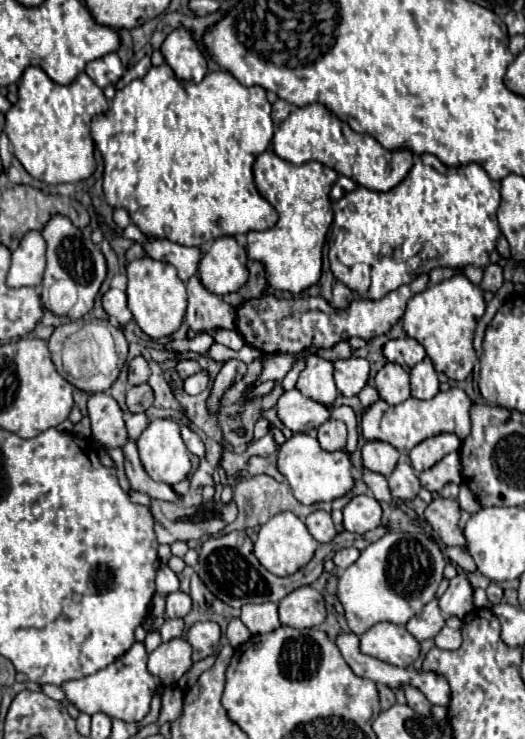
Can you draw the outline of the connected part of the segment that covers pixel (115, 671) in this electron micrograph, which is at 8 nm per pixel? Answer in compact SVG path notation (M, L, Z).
M134 642L130 650L126 650L120 658L116 658L116 662L108 664L104 670L98 670L96 674L84 676L80 680L68 680L60 688L64 690L66 700L80 712L86 712L90 716L96 712L104 712L110 718L120 718L124 722L140 722L148 714L154 690L158 686L158 678L148 672L146 662L148 652L144 642Z

